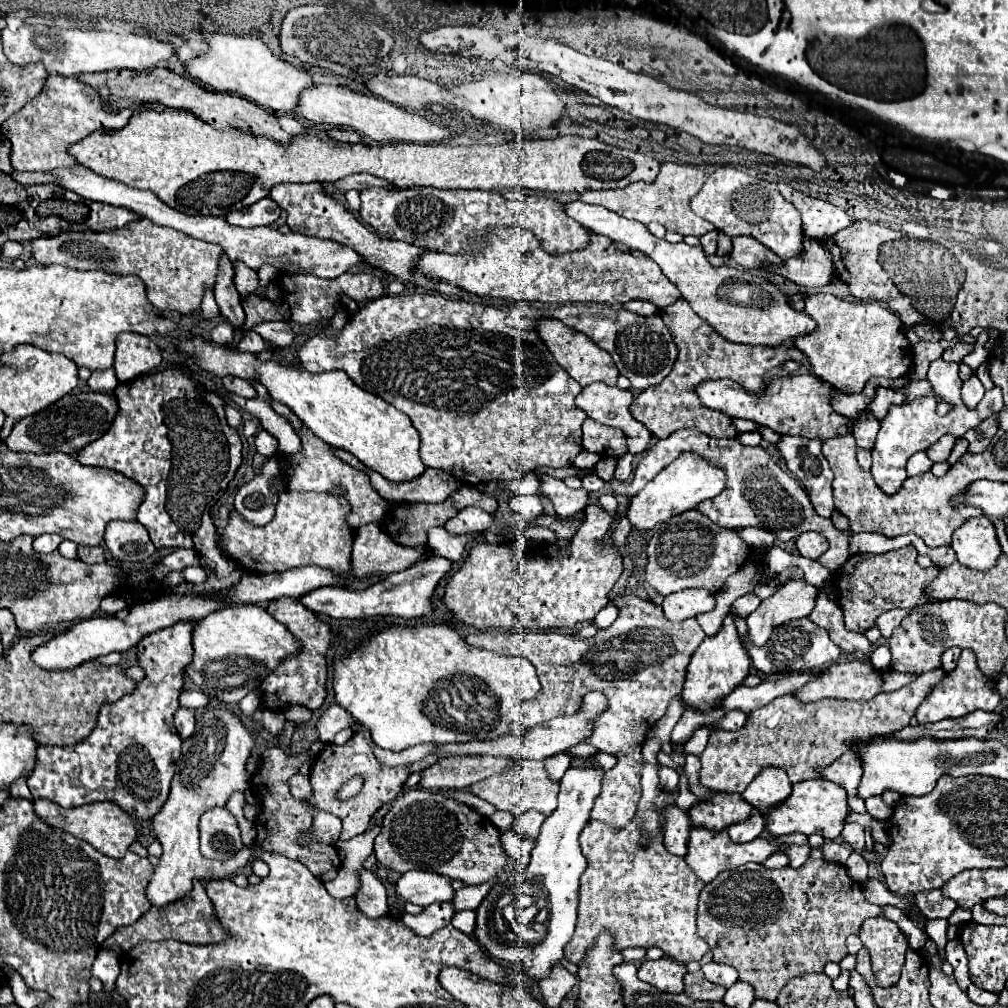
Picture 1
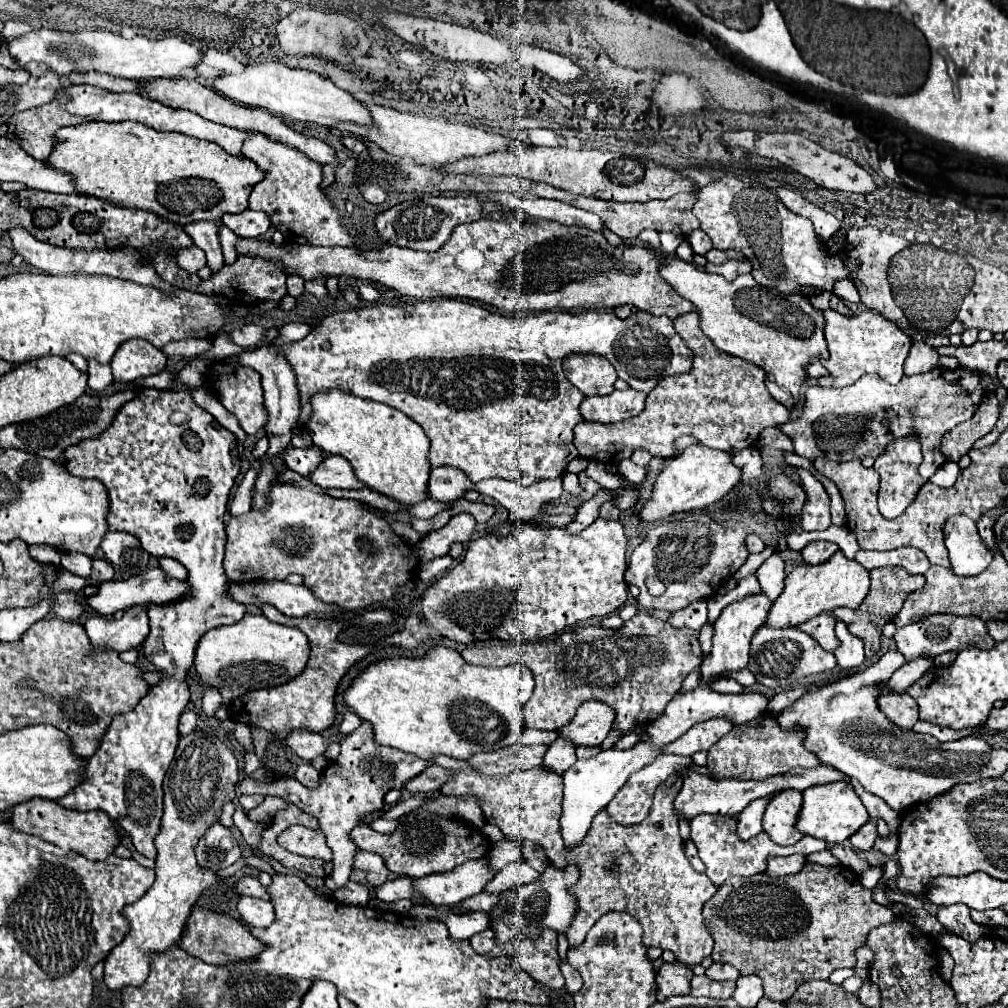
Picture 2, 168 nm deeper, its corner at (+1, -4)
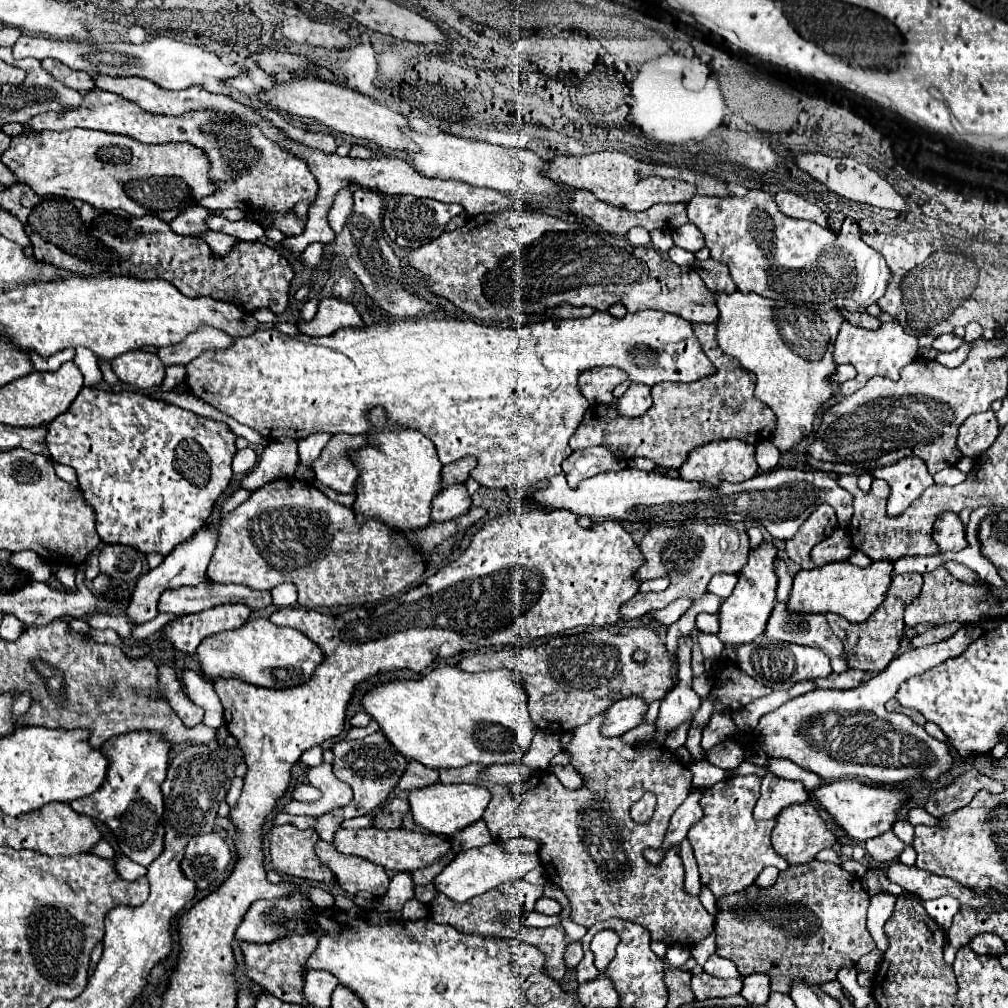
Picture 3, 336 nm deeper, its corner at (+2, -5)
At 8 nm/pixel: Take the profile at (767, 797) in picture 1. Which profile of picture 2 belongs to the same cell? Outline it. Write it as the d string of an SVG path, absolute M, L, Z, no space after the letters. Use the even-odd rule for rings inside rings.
M784 790L770 798L772 802L764 814L764 832L768 832L768 836L780 846L796 844L802 838L796 828L798 810L802 808L802 794L796 790Z

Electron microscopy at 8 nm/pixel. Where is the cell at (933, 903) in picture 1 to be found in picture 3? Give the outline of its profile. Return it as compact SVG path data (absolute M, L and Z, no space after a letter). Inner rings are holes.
M981 933L981 935L975 935L971 941L969 941L969 947L979 953L979 955L985 955L985 953L991 953L991 955L1001 955L1005 953L1005 943L1001 937L993 935L993 933Z

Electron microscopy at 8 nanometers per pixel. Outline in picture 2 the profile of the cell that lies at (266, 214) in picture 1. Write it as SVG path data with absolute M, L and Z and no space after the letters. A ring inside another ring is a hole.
M244 210L240 214L224 214L222 222L240 238L260 238L270 228L270 218L264 212L254 210Z

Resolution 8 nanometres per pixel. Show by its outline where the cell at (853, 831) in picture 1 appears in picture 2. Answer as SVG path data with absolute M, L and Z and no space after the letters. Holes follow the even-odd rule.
M868 822L864 824L852 838L850 838L850 844L854 850L858 852L868 852L874 848L874 842L878 838L878 830L876 830L876 822Z

